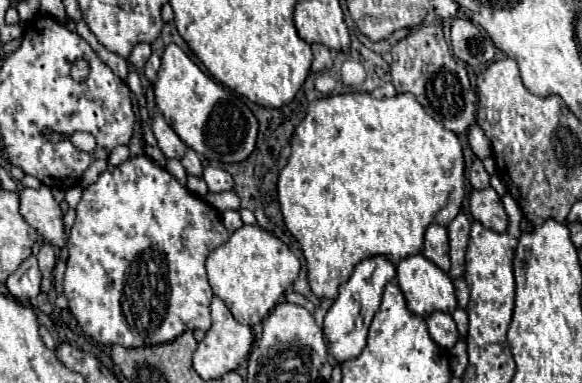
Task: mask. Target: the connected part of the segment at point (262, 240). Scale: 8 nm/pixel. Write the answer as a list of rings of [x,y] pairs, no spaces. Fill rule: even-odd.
[[[241,226],[223,246],[209,254],[207,276],[213,294],[225,302],[233,318],[241,324],[253,326],[269,314],[283,292],[293,284],[299,274],[299,266],[297,256],[279,238],[259,226]]]

